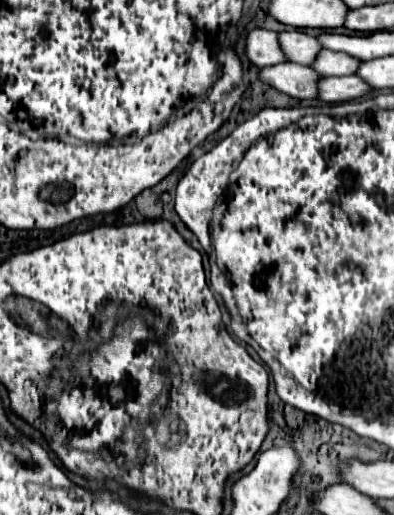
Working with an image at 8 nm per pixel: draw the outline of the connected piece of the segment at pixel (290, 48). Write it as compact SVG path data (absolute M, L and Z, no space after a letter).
M283 31L277 35L279 37L279 47L287 61L299 63L299 65L309 65L311 57L319 53L319 45L315 45L315 37L305 35L301 31Z

